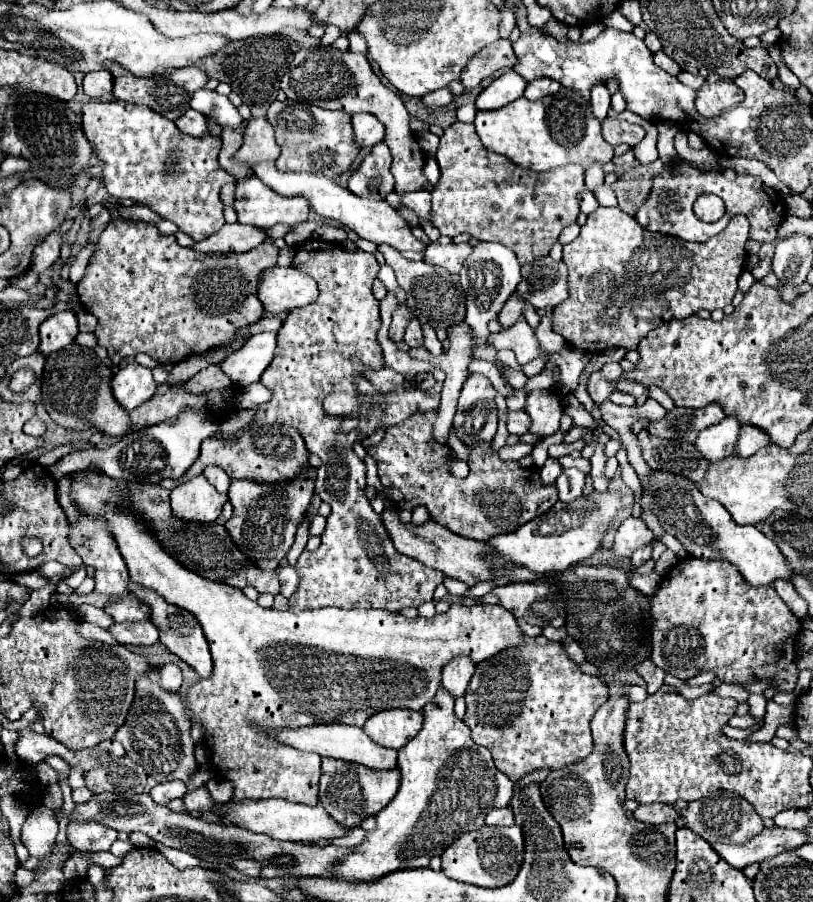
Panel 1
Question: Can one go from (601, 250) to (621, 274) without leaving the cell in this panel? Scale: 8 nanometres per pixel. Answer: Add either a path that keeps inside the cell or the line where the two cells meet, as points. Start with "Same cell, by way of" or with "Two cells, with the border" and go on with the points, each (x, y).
Same cell, by way of (610, 263)

